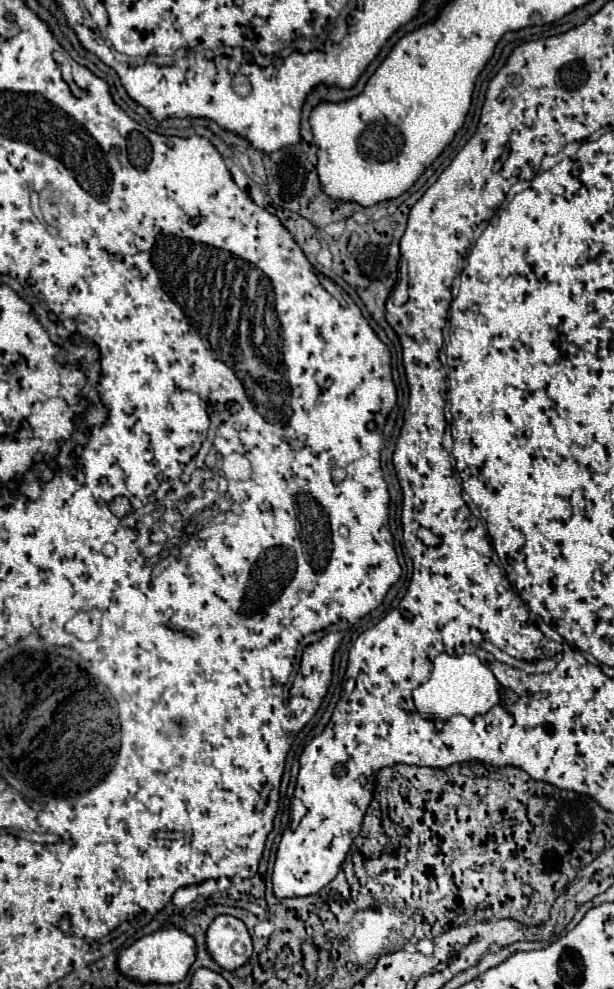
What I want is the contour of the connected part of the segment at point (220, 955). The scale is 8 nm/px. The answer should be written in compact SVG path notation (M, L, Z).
M219 915L207 929L207 953L227 971L241 967L253 953L251 935L243 921L231 915Z

